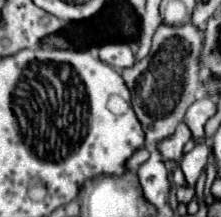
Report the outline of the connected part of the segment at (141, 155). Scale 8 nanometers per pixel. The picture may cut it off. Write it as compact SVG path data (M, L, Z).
M141 148L134 152L134 154L127 160L126 169L127 170L137 170L140 165L148 160L150 156L150 151L146 148Z

